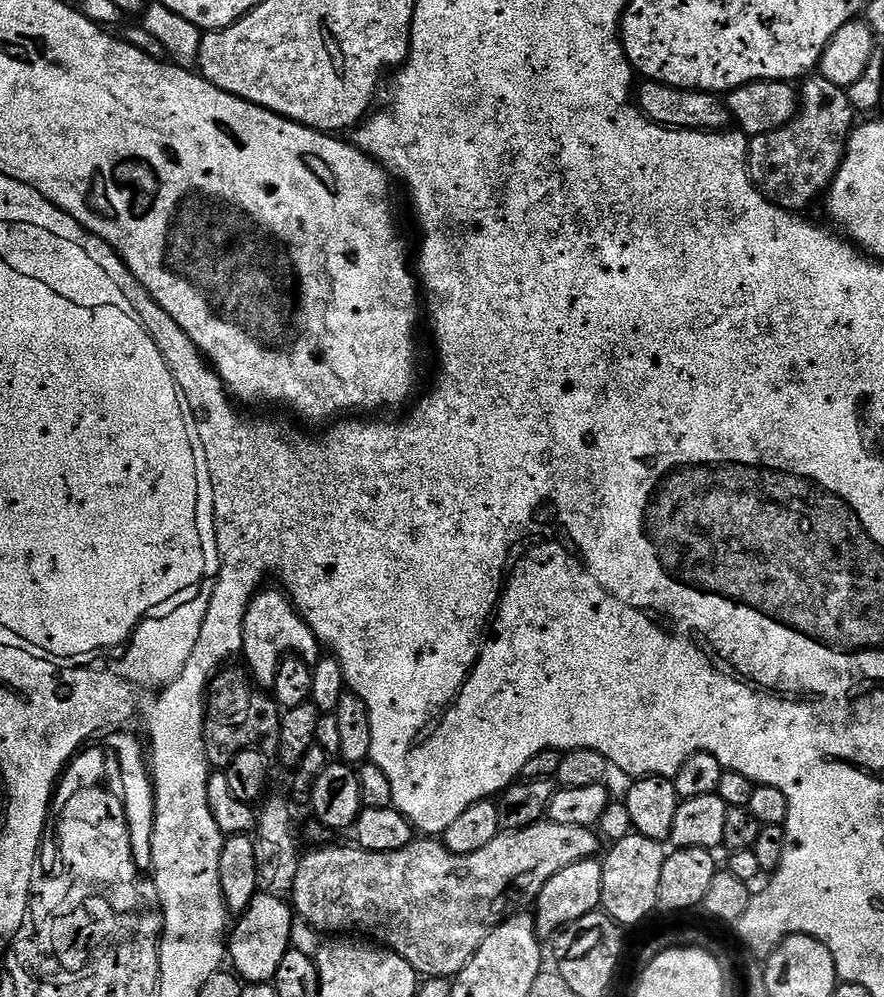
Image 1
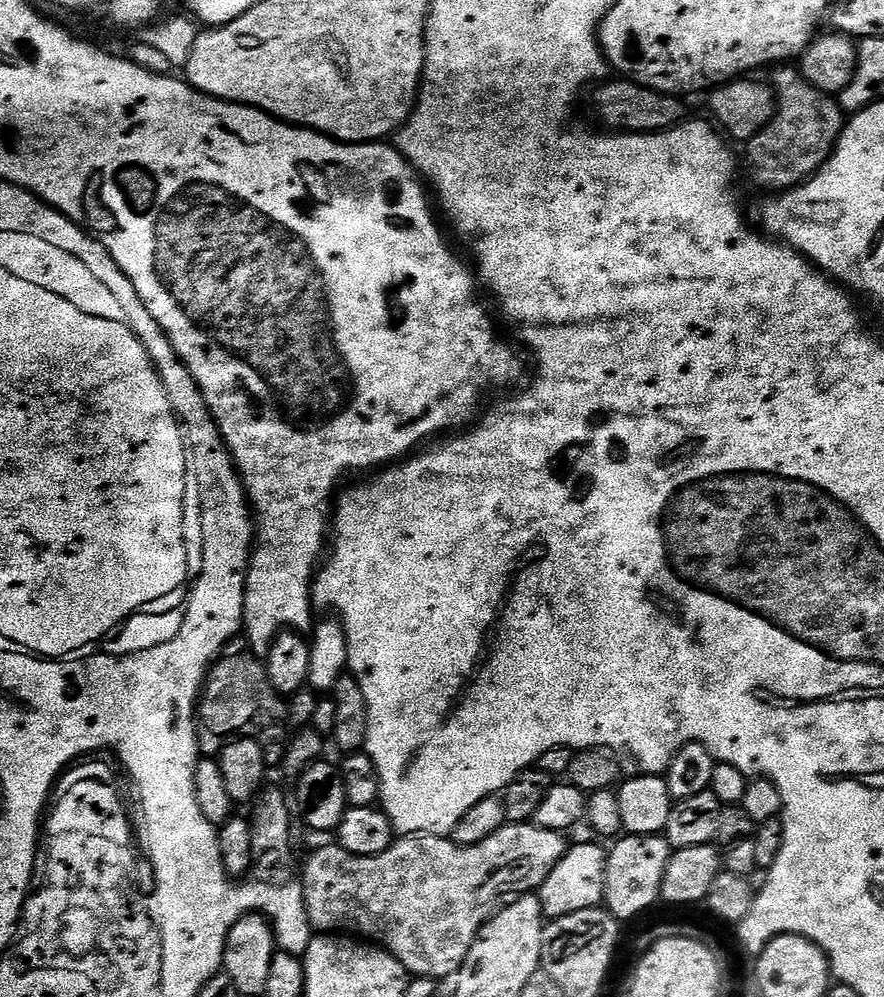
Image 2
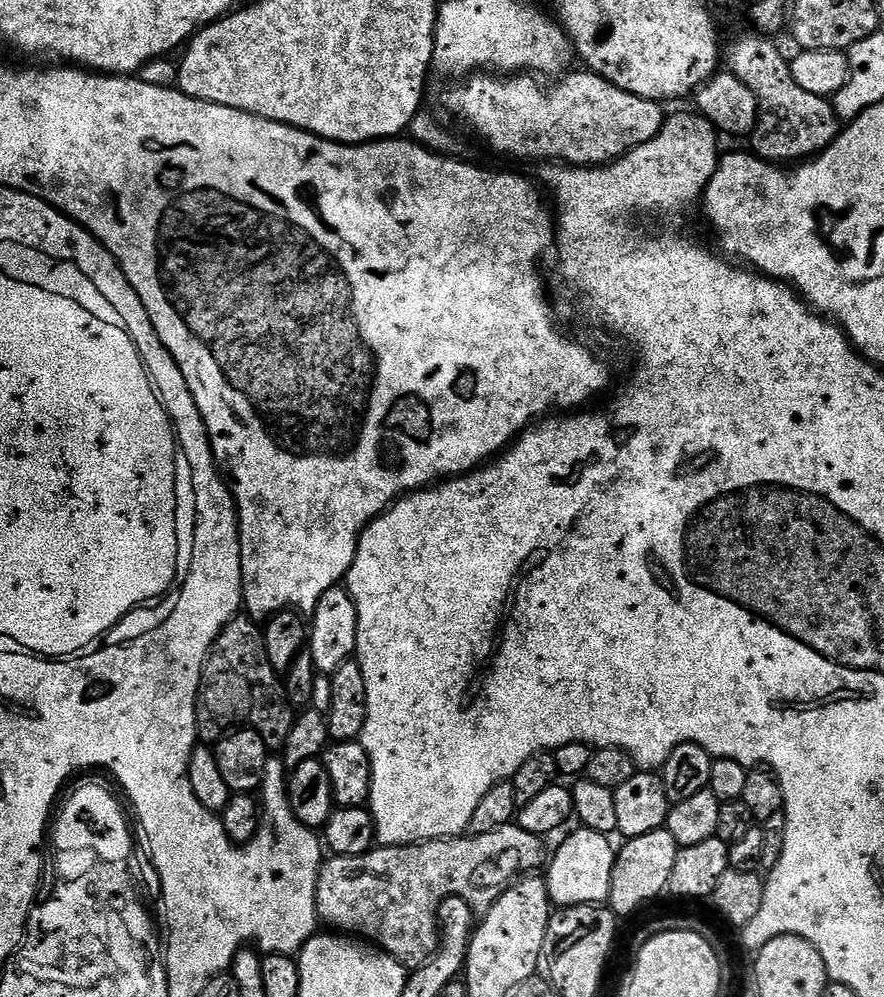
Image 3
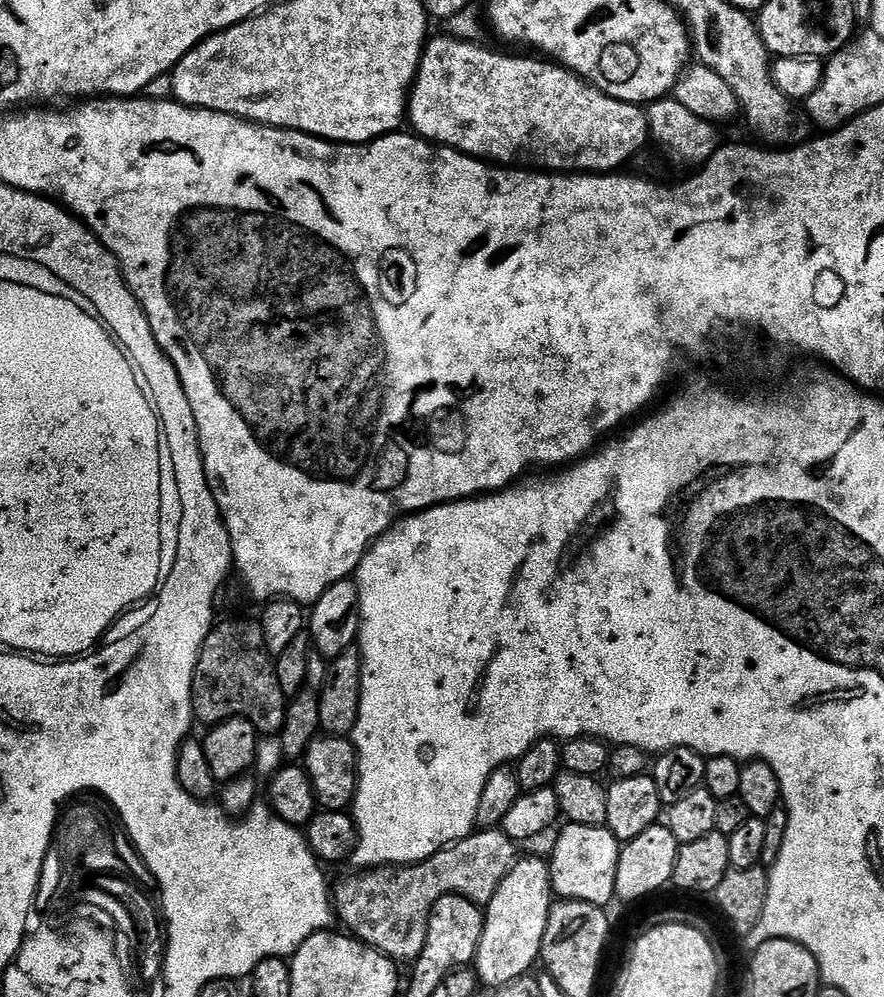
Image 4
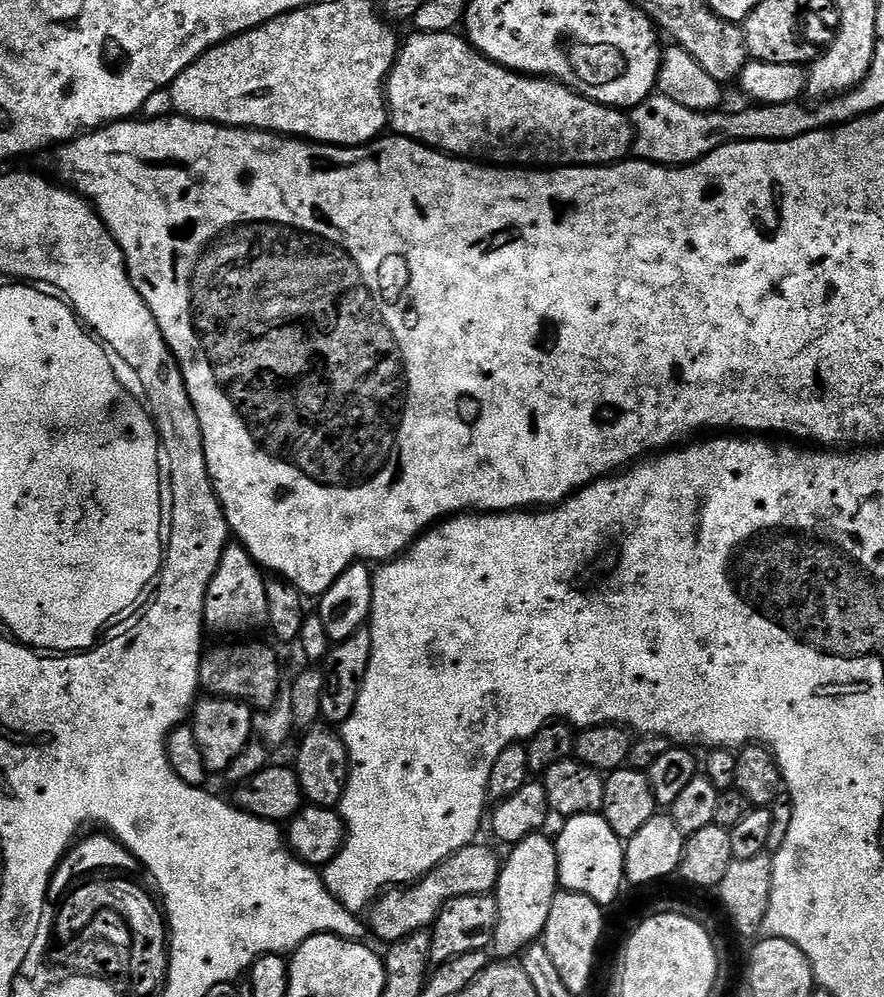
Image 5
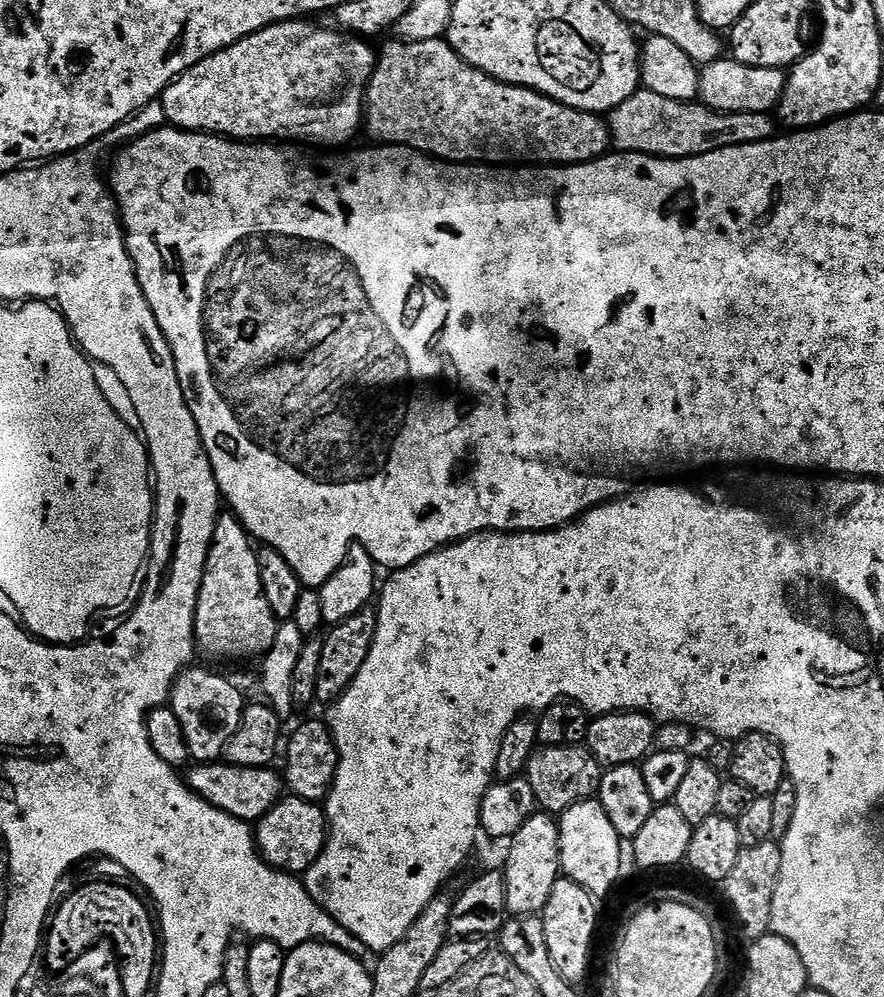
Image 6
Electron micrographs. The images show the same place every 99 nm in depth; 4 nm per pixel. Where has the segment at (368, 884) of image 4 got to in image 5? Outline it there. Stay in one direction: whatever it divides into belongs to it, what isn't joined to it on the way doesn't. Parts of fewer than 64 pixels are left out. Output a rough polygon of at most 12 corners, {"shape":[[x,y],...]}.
{"shape":[[466,845],[366,912],[383,942],[431,929],[447,900],[491,893],[502,860]]}

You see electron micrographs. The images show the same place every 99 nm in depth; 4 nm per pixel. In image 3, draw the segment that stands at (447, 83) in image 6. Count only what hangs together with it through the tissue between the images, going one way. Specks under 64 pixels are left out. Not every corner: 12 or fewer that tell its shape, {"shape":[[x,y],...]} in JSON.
{"shape":[[569,71],[480,72],[440,104],[498,152],[611,163],[664,129],[661,101]]}

